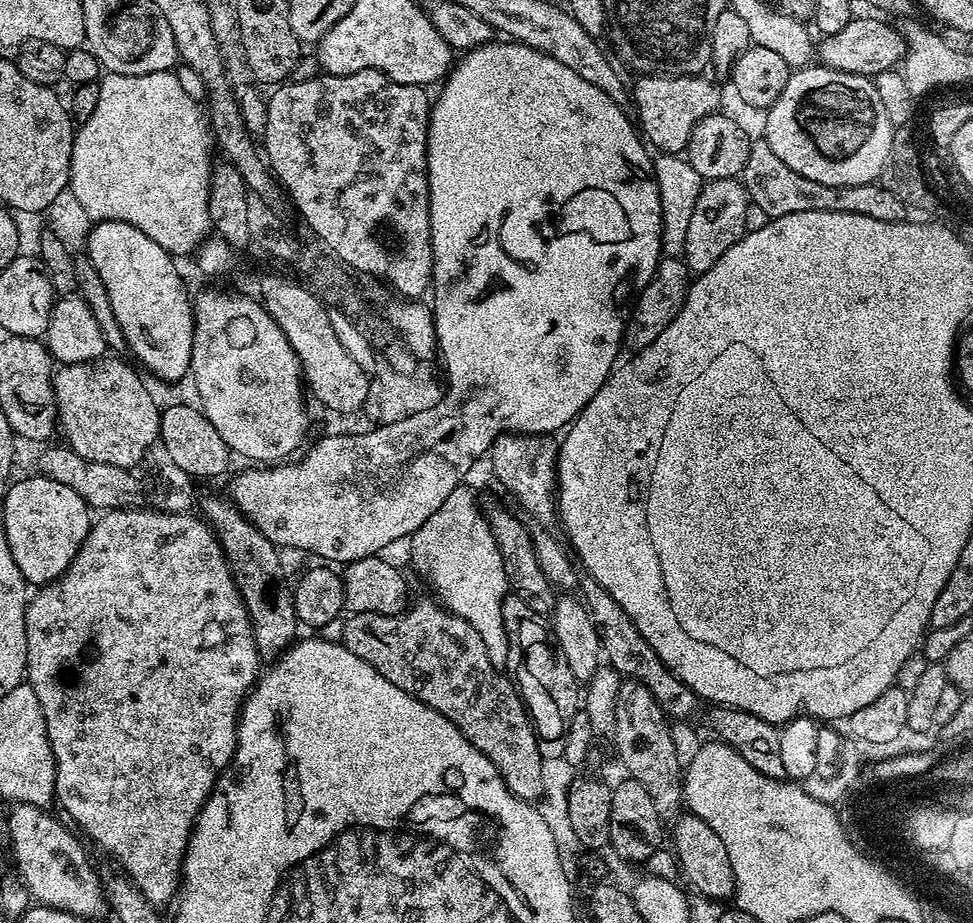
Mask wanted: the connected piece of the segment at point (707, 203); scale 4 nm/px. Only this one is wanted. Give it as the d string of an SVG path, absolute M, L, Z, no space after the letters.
M736 178L709 180L701 187L698 198L694 202L694 210L690 214L690 222L686 226L686 246L682 257L688 265L688 271L699 274L710 270L734 242L744 237L746 228L746 208L749 203L748 191Z

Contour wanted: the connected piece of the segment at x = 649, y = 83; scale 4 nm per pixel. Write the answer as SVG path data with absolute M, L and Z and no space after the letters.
M640 74L635 77L636 85L631 85L630 100L636 103L635 119L638 121L639 131L643 139L660 154L680 154L688 147L688 139L694 130L694 126L702 118L713 115L720 104L720 92L704 80L703 75L698 76L665 76L663 74Z

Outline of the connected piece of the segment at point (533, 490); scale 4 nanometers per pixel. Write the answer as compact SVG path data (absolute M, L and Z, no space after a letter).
M505 434L493 442L490 449L492 472L496 480L514 499L536 519L540 526L548 526L558 516L556 507L556 453L558 444L551 435L526 436Z

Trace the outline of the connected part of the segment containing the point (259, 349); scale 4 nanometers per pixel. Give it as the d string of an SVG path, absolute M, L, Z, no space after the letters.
M206 290L199 295L196 294L193 299L193 316L195 318L195 332L194 346L191 347L190 376L191 379L194 378L194 384L200 398L198 402L201 411L206 414L210 422L214 423L215 430L235 455L239 457L242 455L250 459L248 461L256 464L274 464L291 457L294 454L292 452L299 446L306 434L308 418L304 408L304 379L300 369L300 361L281 327L273 320L261 301L222 290Z

